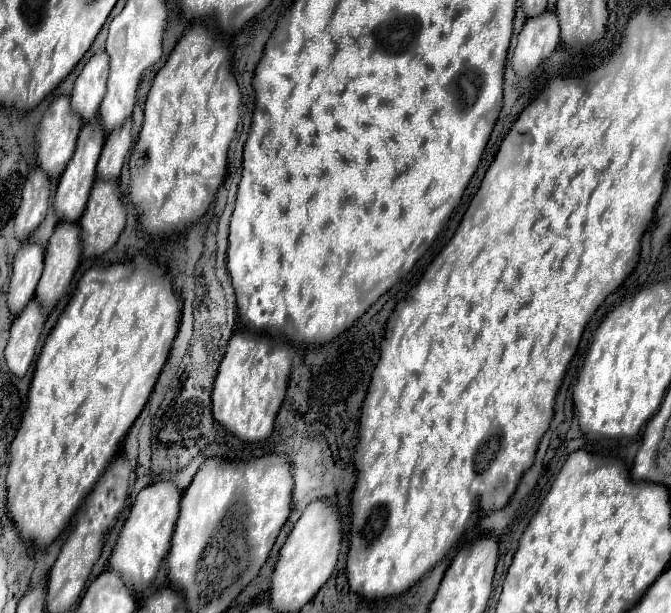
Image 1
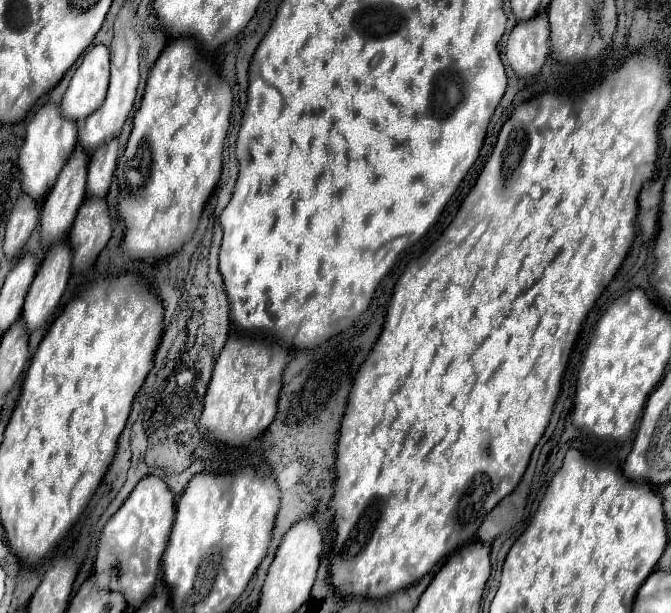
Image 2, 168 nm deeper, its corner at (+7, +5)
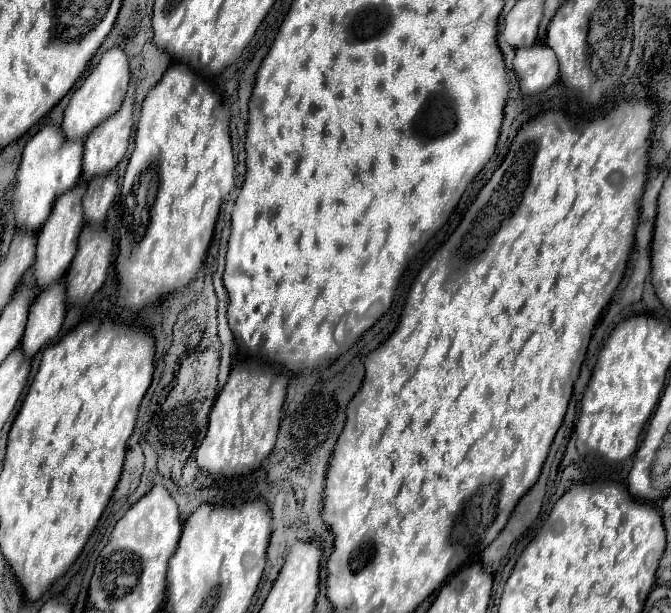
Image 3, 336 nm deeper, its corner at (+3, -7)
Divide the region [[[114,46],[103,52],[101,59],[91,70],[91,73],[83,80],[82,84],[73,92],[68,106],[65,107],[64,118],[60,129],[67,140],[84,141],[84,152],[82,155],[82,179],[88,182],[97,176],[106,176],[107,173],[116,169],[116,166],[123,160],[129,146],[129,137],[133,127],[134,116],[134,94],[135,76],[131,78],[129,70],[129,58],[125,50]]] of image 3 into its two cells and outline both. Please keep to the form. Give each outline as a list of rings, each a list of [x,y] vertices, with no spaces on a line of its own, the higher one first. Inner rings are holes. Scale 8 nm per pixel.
[[[114,46],[114,48],[105,50],[95,68],[73,92],[68,106],[65,107],[64,118],[60,126],[62,134],[66,136],[67,140],[85,141],[94,128],[121,109],[132,82],[129,58],[127,58],[125,50],[121,49]]]
[[[135,76],[127,91],[125,101],[114,116],[104,120],[97,128],[94,128],[84,141],[84,152],[82,155],[82,179],[88,182],[97,176],[106,176],[107,173],[116,169],[116,166],[123,160],[129,146],[129,137],[133,127],[134,116],[134,94]]]

